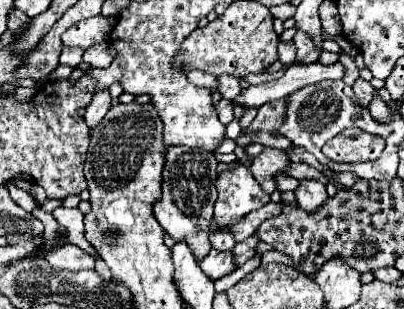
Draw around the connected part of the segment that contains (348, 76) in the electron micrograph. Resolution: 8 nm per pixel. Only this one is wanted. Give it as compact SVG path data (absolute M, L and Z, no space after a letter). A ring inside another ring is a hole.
M341 49L341 53L339 53L339 61L345 65L345 77L343 77L343 81L347 83L347 85L353 85L353 81L359 77L359 69L357 69L357 65L355 65L355 61Z

